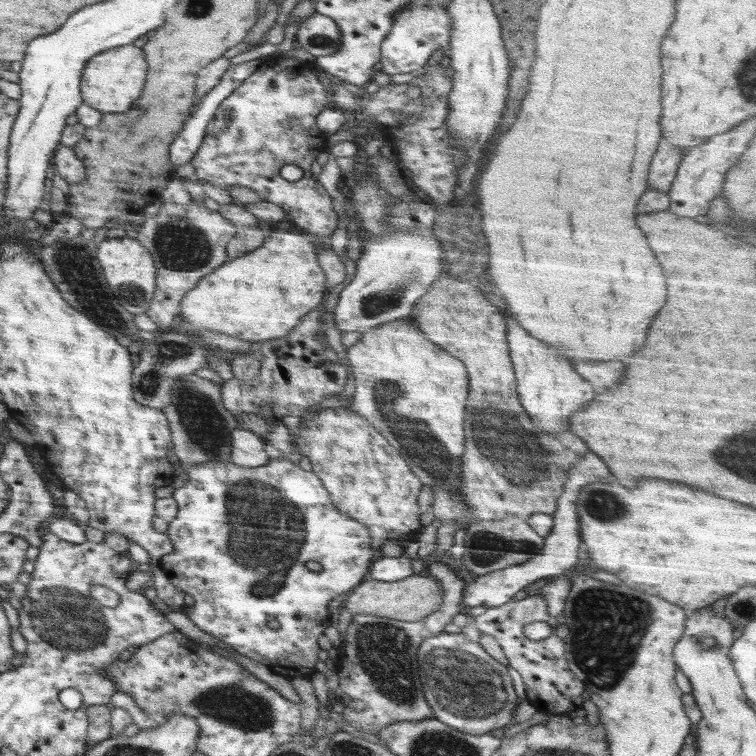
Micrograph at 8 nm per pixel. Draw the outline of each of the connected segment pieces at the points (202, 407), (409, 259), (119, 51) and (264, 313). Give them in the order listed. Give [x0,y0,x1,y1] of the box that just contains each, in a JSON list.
[[163,374,240,464],[334,229,449,333],[80,44,147,113],[179,228,325,344]]

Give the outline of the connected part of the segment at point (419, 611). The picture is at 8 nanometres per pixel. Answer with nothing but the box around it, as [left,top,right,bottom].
[343,574,444,621]

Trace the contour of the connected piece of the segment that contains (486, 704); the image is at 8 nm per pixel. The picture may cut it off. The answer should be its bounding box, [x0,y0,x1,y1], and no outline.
[417,632,520,735]

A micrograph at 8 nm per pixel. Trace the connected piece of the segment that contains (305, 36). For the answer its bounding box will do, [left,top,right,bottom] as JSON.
[295,12,342,57]

